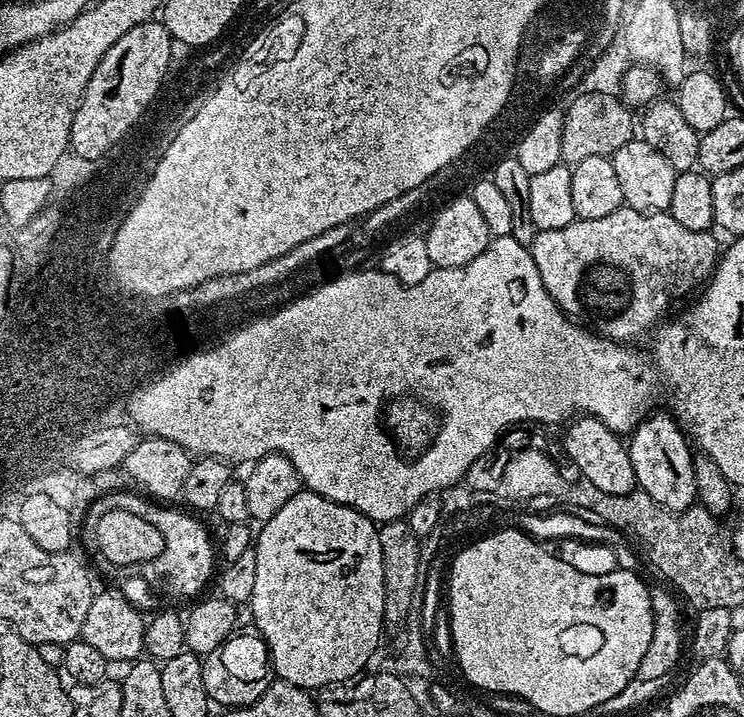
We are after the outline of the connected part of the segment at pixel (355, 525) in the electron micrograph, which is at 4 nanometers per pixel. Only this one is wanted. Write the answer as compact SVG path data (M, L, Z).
M301 490L259 528L254 536L254 594L250 609L255 631L268 647L273 673L309 690L327 688L329 684L343 685L359 677L380 644L380 631L386 628L377 525L350 506L330 502L317 492Z

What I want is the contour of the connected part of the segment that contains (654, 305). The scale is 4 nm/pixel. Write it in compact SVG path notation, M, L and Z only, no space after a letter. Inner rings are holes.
M625 206L614 210L614 214L606 214L606 218L574 219L570 222L570 226L562 226L562 230L537 232L530 251L534 258L534 266L538 268L542 286L548 292L549 298L564 311L565 316L579 322L581 325L587 326L591 331L603 336L605 340L632 342L628 340L638 339L648 327L651 329L665 319L666 313L664 311L671 306L672 300L686 295L687 292L694 291L693 293L695 293L711 277L717 259L722 252L721 245L716 245L716 240L712 235L711 231L698 232L696 230L686 230L686 226L681 226L678 222L674 222L674 218L668 215L667 212L639 212Z

